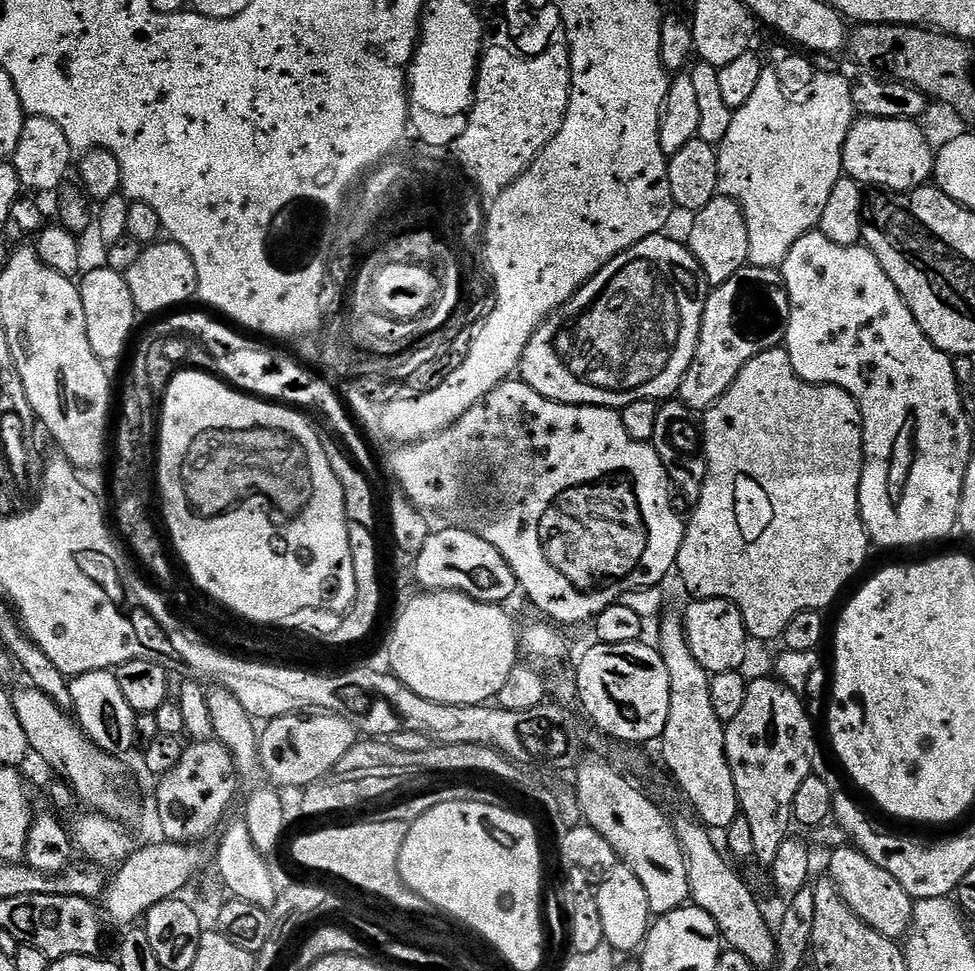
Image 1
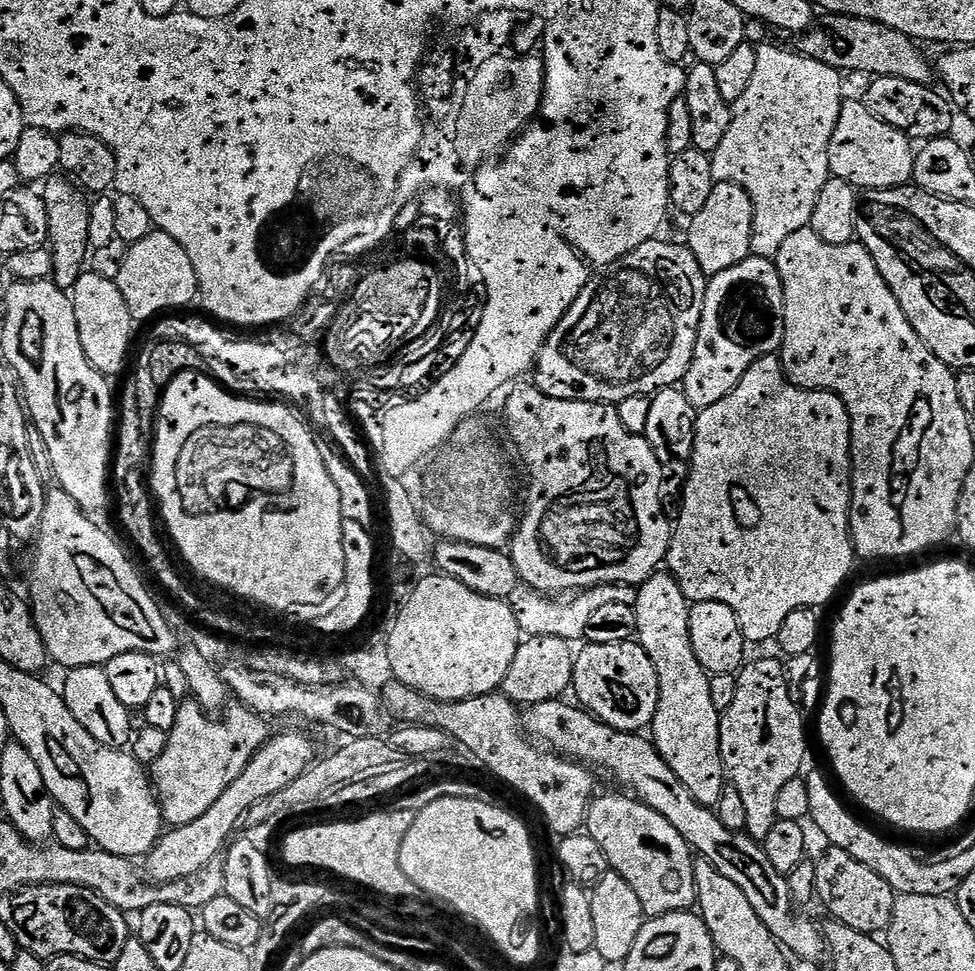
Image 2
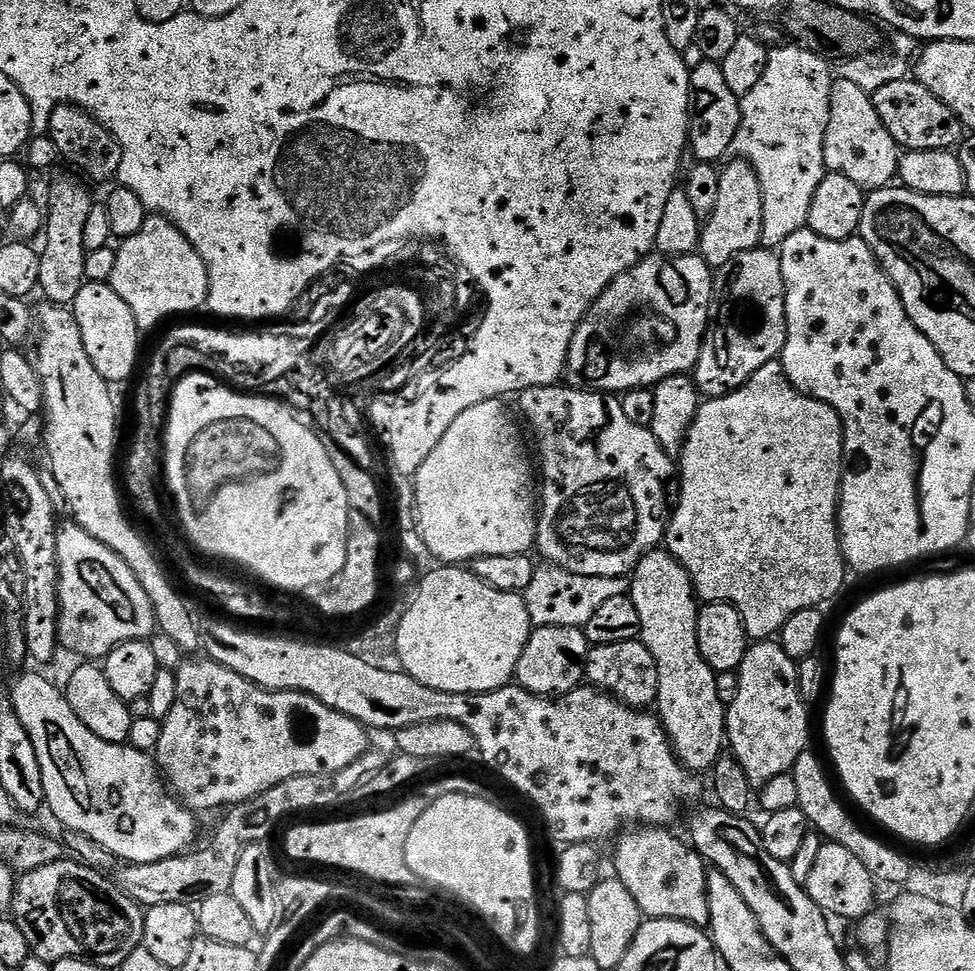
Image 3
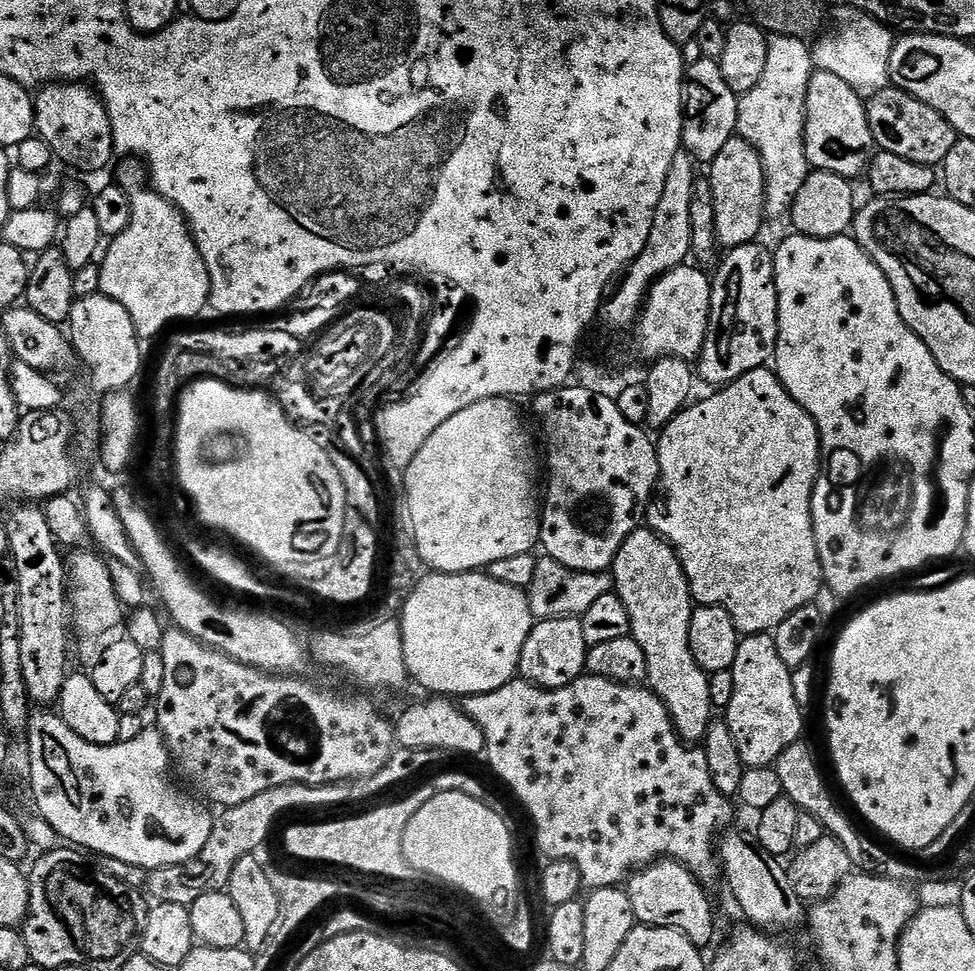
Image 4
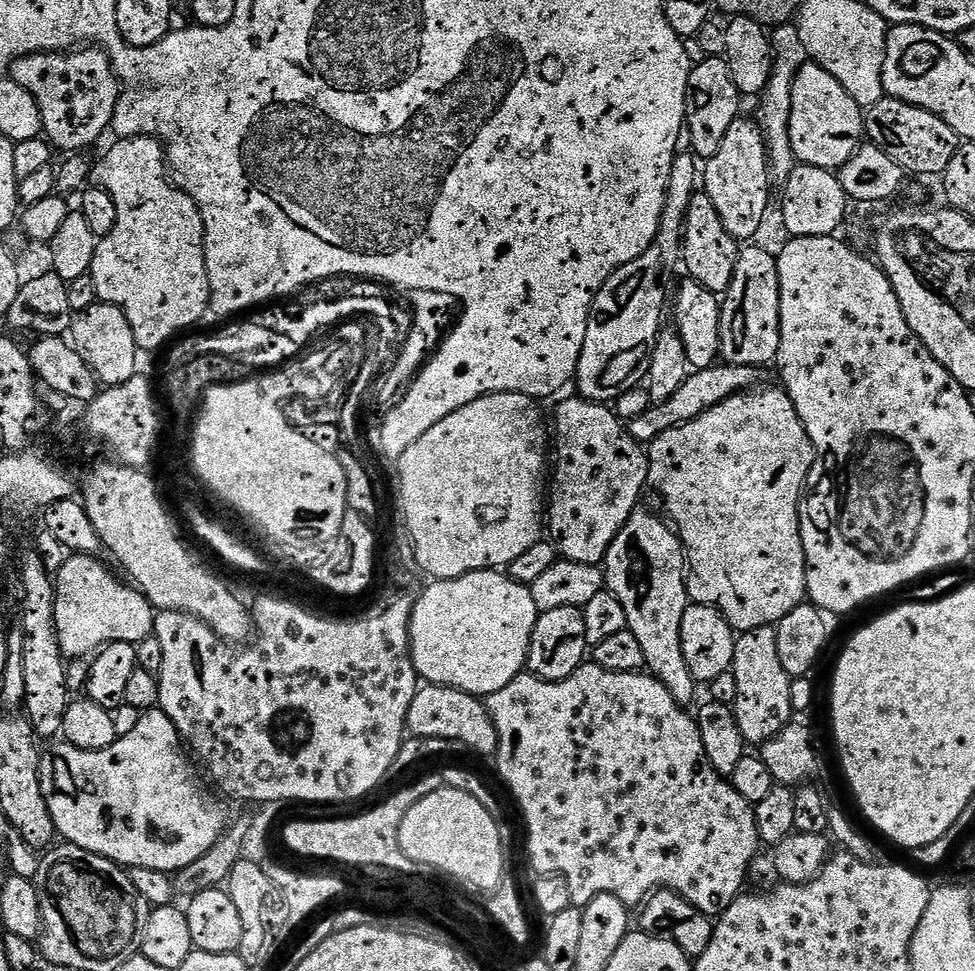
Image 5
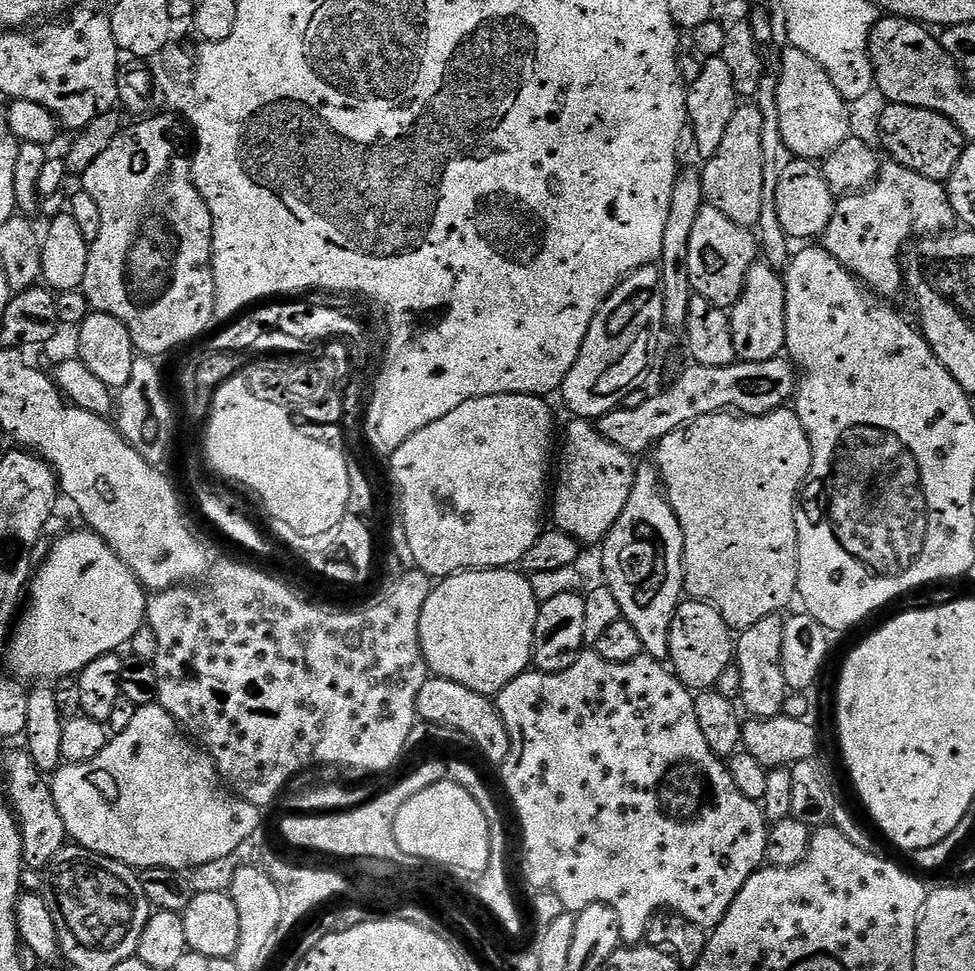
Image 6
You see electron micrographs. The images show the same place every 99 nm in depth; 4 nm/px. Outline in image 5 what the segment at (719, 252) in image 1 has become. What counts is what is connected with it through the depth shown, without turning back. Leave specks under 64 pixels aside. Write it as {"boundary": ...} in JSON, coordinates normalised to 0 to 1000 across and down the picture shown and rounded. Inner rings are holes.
{"boundary":[[[756,122],[745,134],[736,159],[725,162],[720,173],[720,197],[732,208],[732,216],[741,225],[747,240],[756,249],[767,249],[771,242],[784,231],[784,221],[788,218],[788,185],[790,170],[788,167],[788,147],[778,127],[774,123]]]}

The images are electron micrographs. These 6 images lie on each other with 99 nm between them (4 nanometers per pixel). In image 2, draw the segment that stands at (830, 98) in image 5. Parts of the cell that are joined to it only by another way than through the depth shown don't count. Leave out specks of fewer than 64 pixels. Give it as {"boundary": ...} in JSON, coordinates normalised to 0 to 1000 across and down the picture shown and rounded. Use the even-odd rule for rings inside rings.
{"boundary":[[[882,101],[867,102],[864,113],[859,117],[859,130],[855,130],[855,142],[851,142],[849,158],[851,159],[852,180],[856,184],[872,187],[879,196],[926,194],[935,185],[935,176],[939,166],[939,157],[933,141],[925,134],[905,126],[905,122],[896,122],[896,117],[888,113],[886,104]]]}

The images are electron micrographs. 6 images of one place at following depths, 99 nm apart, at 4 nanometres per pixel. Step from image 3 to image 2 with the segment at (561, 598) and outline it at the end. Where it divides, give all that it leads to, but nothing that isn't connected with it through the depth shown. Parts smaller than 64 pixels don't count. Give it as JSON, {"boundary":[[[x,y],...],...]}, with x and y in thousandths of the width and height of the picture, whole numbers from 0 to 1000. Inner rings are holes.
{"boundary":[[[535,599],[521,615],[521,621],[536,654],[572,656],[584,661],[591,661],[591,658],[600,656],[600,647],[604,644],[605,635],[610,629],[618,624],[626,624],[629,620],[651,625],[654,610],[655,607],[647,601],[618,601],[615,605],[594,609],[590,613],[592,616],[574,617],[552,610]]]}

